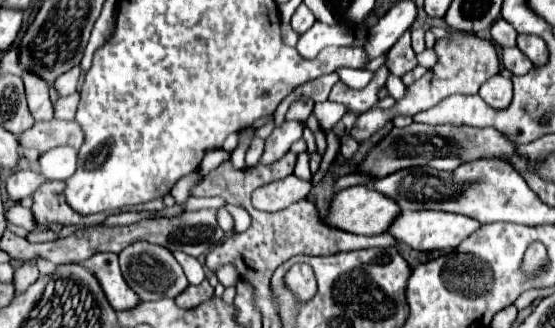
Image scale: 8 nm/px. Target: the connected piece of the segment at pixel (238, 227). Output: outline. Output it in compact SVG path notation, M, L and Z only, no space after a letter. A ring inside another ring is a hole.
M225 204L225 208L227 208L227 212L235 218L235 232L247 230L247 226L249 226L249 214L247 214L243 208L233 206L233 204Z

